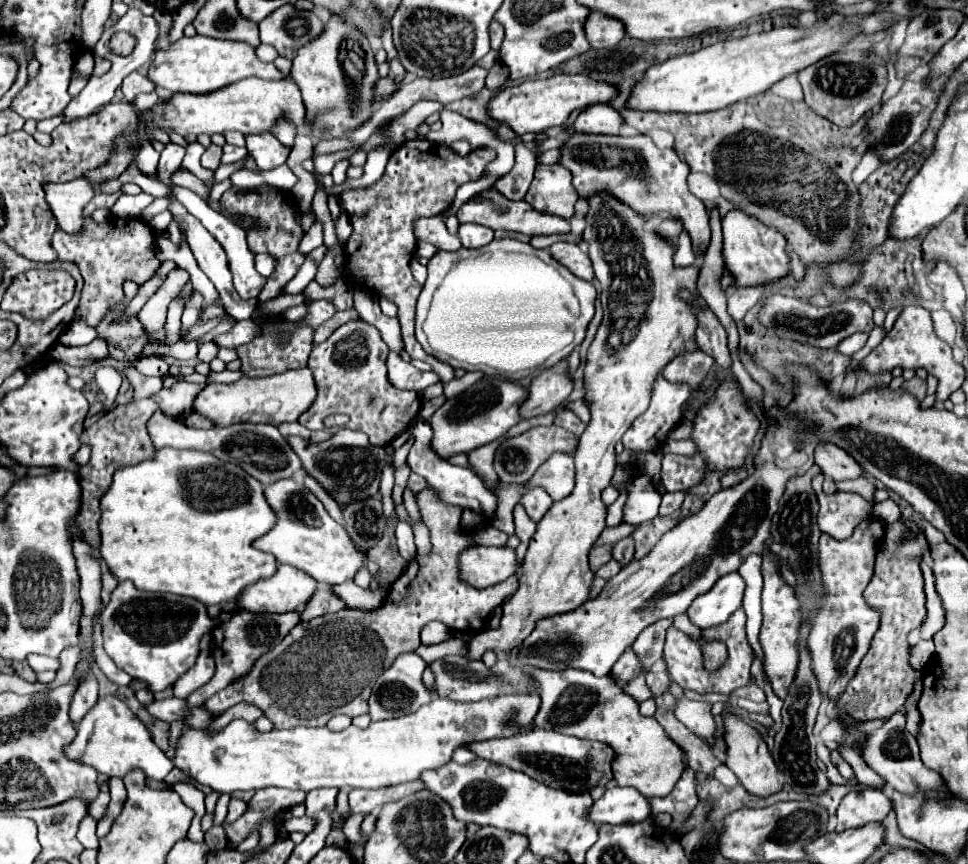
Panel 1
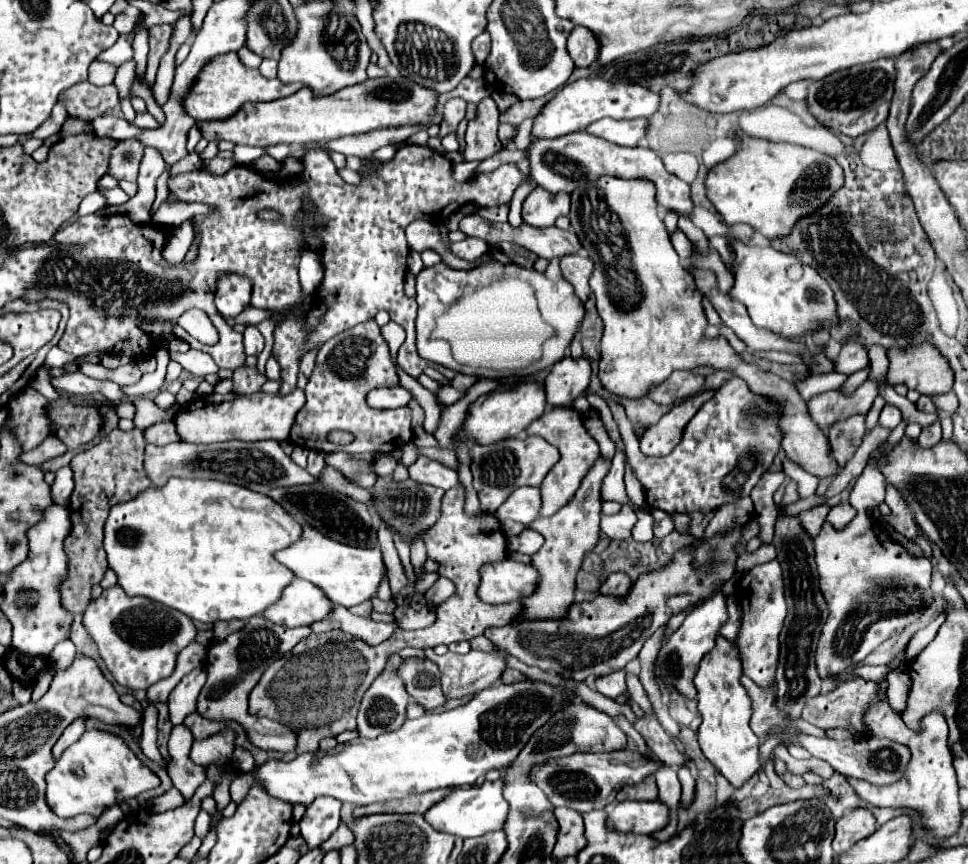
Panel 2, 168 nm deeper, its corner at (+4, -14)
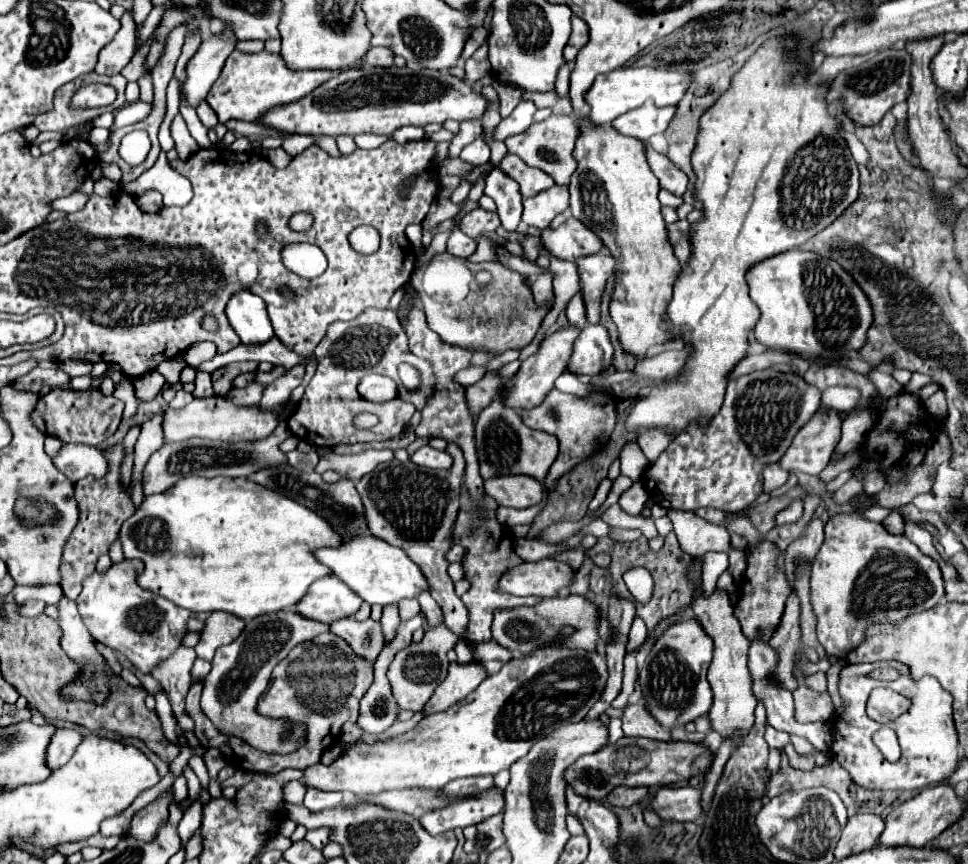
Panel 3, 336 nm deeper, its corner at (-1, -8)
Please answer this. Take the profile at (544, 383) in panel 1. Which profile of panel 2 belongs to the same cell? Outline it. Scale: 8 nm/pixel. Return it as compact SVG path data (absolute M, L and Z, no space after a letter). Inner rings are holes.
M587 356L581 358L563 358L563 362L555 362L549 376L545 378L545 390L547 390L547 404L549 406L567 406L573 398L581 396L591 380L591 364Z

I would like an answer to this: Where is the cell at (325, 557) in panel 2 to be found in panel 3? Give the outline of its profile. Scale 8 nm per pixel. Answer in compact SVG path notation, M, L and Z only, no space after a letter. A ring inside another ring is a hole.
M368 534L358 538L348 538L336 548L318 548L314 550L318 562L326 564L330 572L342 580L352 592L356 592L368 604L392 604L402 598L414 598L420 590L428 588L420 568L406 556L404 550L390 546L388 542Z

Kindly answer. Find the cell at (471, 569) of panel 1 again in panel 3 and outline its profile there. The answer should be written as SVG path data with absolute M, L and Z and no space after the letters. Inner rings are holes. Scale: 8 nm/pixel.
M546 558L538 562L522 562L514 568L508 568L498 584L498 592L514 594L514 596L556 596L562 586L568 586L572 580L572 568L566 562Z

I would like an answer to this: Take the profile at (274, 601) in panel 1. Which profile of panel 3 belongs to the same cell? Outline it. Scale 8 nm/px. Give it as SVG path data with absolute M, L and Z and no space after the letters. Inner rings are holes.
M326 576L308 588L306 596L294 606L294 610L310 620L332 624L334 620L352 616L360 604L362 600L350 588L344 588L344 582L334 576Z

